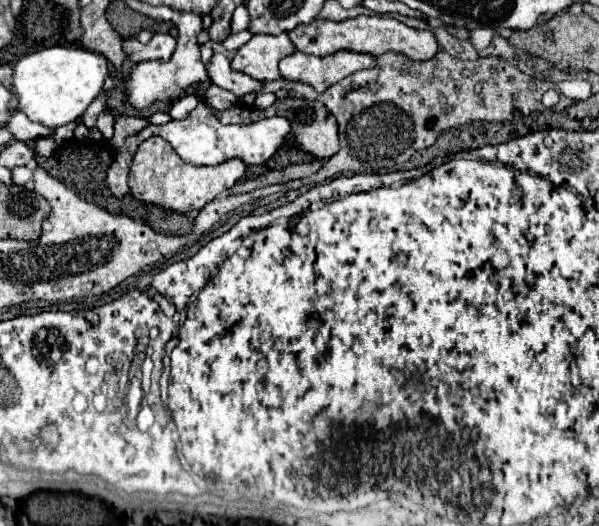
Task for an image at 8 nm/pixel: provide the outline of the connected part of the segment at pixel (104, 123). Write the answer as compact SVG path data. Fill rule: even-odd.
M103 111L103 113L99 115L99 119L97 119L97 129L99 129L99 131L103 133L103 137L107 137L107 139L111 139L111 137L113 137L111 121L113 121L113 117L111 117L111 113L109 113L109 111Z

